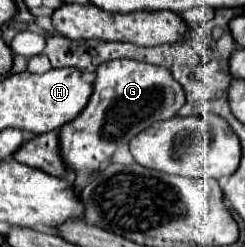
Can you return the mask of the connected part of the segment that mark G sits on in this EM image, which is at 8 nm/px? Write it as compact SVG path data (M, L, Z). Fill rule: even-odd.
M111 60L97 68L95 92L87 108L69 124L61 128L61 154L65 164L77 174L75 188L81 190L85 180L101 168L117 148L127 146L133 136L149 128L159 120L167 120L177 114L185 104L181 86L173 80L171 72L161 66L153 66L139 60Z

